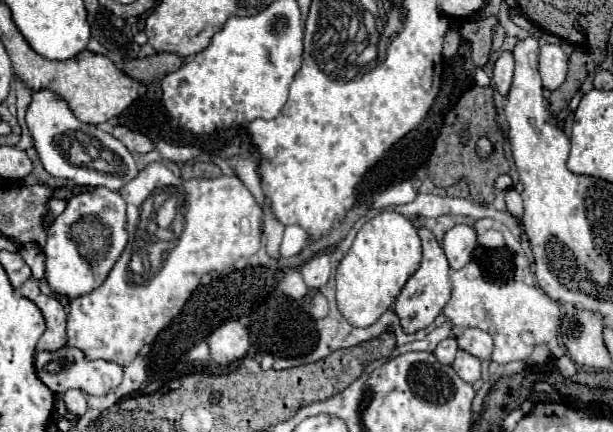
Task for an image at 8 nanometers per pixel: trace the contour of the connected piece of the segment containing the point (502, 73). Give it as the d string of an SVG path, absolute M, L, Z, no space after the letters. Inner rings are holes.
M504 51L496 63L494 63L494 75L492 81L496 85L496 89L500 91L500 95L506 95L512 83L512 73L514 73L514 55L512 51Z

